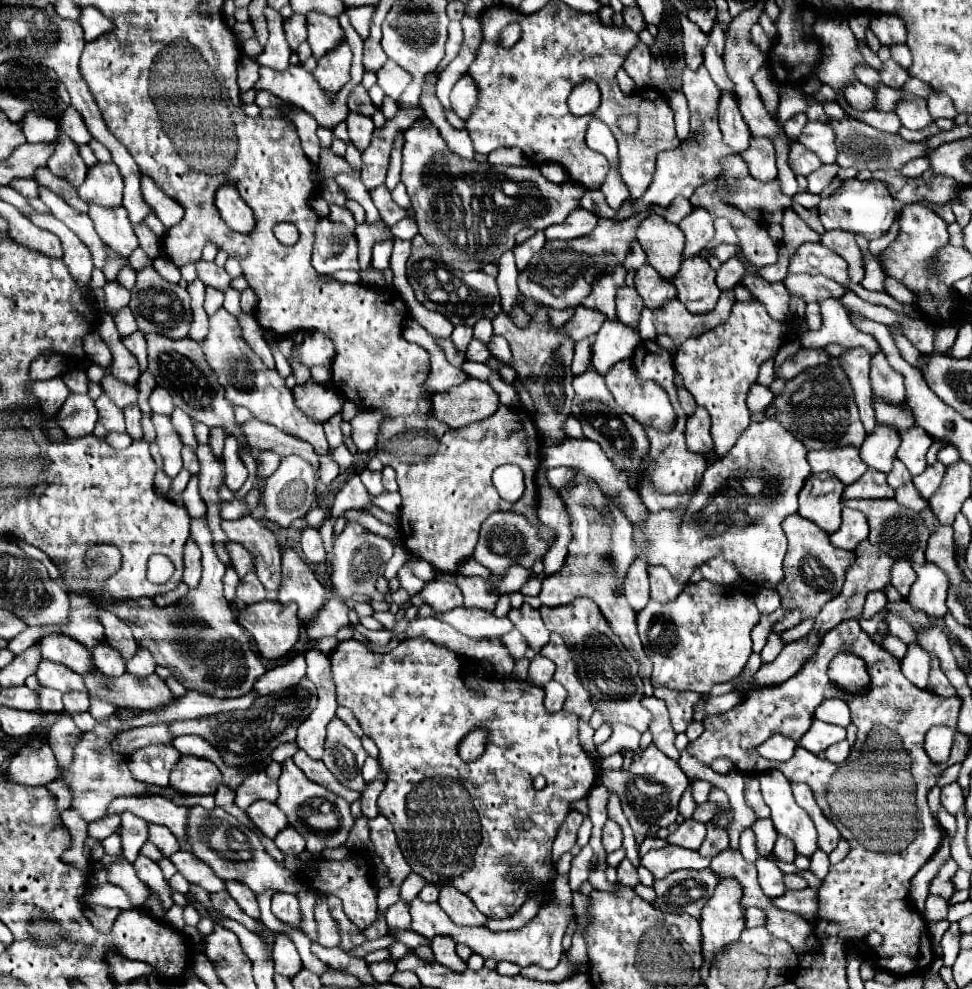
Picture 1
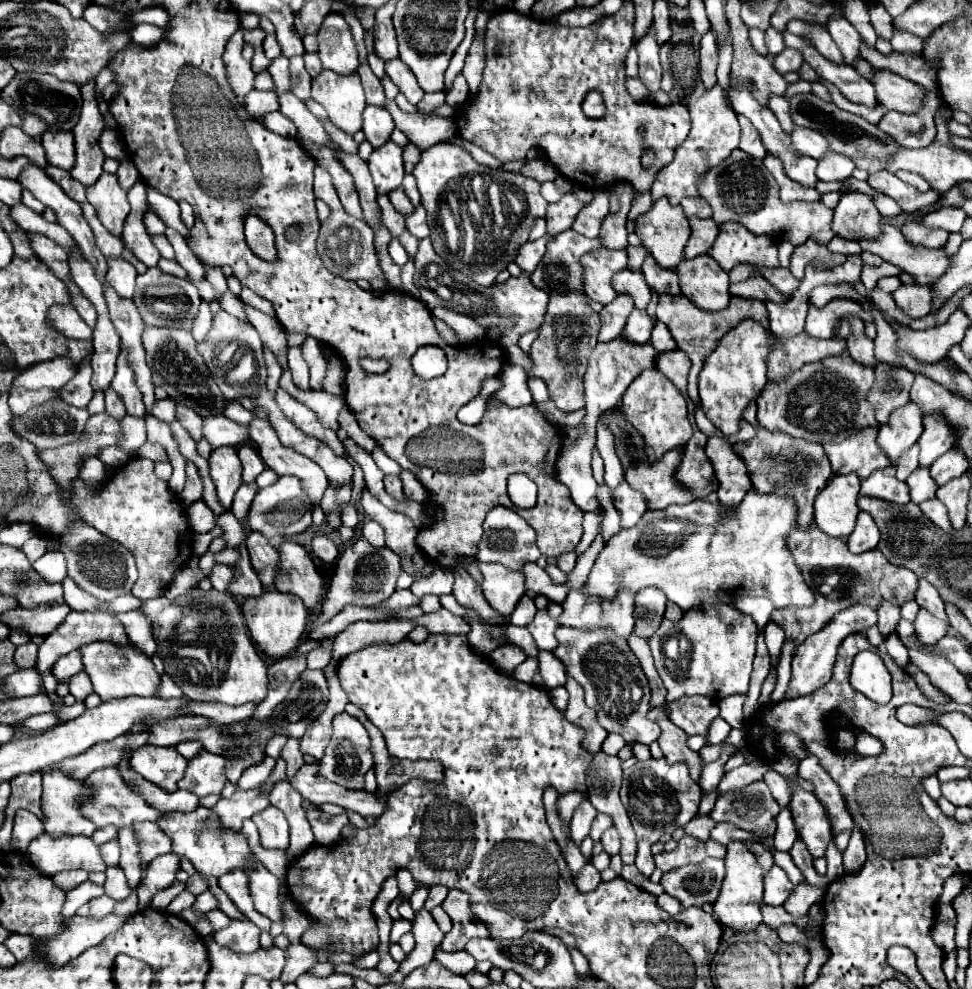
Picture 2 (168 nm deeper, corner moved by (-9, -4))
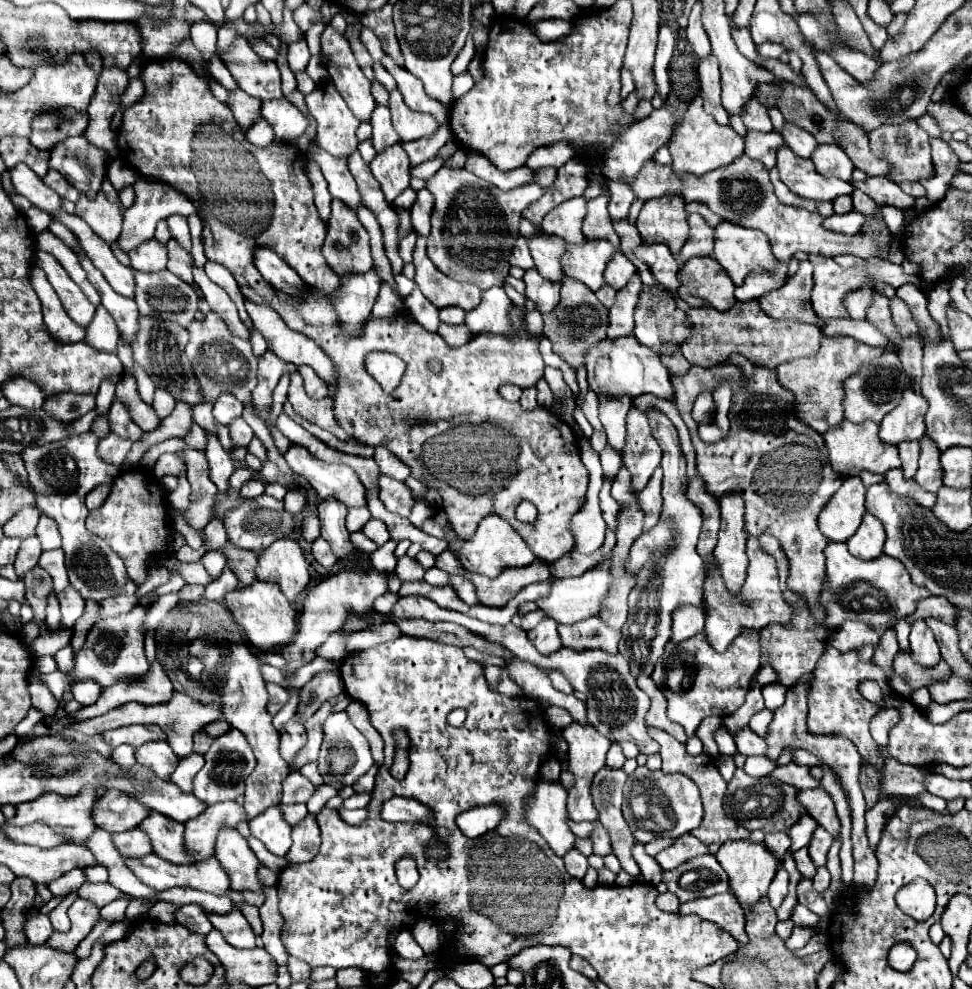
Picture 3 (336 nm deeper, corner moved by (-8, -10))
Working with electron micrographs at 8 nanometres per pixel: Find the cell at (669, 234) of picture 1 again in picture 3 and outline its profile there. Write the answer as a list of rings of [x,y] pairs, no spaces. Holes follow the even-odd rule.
[[[667,194],[647,200],[635,222],[645,244],[665,244],[677,256],[687,242],[689,226],[685,202],[679,194]]]

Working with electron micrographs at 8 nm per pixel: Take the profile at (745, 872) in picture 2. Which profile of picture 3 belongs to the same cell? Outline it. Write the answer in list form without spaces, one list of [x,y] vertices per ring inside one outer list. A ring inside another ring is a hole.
[[[729,840],[725,842],[719,852],[715,854],[717,862],[721,862],[723,870],[729,876],[729,888],[735,894],[737,902],[741,904],[741,908],[749,910],[753,908],[753,904],[757,904],[765,894],[767,888],[775,876],[777,870],[777,860],[773,858],[773,854],[765,848],[765,844],[753,844],[749,840]]]

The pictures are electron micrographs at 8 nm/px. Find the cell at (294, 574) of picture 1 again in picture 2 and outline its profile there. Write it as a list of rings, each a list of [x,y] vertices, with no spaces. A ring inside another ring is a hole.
[[[284,540],[278,546],[280,562],[274,586],[280,592],[292,592],[302,598],[306,608],[316,608],[324,594],[324,580],[318,574],[310,554],[304,546]]]

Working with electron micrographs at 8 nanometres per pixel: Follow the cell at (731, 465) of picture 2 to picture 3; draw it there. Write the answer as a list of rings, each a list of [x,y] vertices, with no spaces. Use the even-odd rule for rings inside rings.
[[[729,492],[719,496],[719,508],[721,508],[721,530],[719,530],[719,542],[713,550],[721,574],[725,578],[725,584],[731,592],[737,592],[745,580],[747,572],[747,554],[745,554],[745,508],[743,498],[737,492]]]

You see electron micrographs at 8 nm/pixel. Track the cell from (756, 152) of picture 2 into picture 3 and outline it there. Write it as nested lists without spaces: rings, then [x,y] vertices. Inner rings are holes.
[[[747,130],[745,134],[745,154],[753,160],[759,160],[765,170],[775,166],[775,150],[783,146],[783,138],[777,132],[759,134],[757,130]]]

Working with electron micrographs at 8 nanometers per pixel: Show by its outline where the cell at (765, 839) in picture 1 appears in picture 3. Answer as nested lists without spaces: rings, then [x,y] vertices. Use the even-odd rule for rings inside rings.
[[[801,814],[801,818],[787,830],[787,834],[789,834],[789,838],[791,838],[789,852],[797,852],[799,848],[807,846],[815,828],[817,828],[817,822],[815,822],[811,816]]]

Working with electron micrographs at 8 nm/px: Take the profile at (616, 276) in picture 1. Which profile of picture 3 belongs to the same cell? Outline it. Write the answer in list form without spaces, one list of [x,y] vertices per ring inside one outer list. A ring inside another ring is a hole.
[[[593,240],[585,246],[569,246],[565,256],[561,258],[563,272],[569,278],[589,286],[589,290],[597,292],[605,284],[603,270],[615,252],[617,250],[613,250],[613,244],[605,240]]]

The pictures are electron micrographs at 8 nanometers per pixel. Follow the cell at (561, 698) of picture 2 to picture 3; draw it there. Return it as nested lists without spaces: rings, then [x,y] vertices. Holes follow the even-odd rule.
[[[559,706],[545,708],[545,718],[549,720],[551,726],[557,726],[557,728],[565,728],[567,724],[573,722],[573,718],[569,716],[569,712],[565,708],[559,708]]]

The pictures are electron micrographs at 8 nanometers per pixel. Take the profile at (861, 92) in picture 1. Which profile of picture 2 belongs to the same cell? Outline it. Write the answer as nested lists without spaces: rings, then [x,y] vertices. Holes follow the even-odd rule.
[[[784,32],[784,40],[786,40],[786,48],[794,48],[794,50],[802,52],[804,60],[818,72],[818,76],[822,76],[822,78],[830,80],[832,84],[836,84],[840,88],[840,92],[848,100],[852,100],[854,104],[868,106],[868,108],[878,106],[874,86],[864,76],[860,76],[852,66],[848,66],[848,64],[834,64],[834,62],[826,60],[802,36],[794,36],[790,32]]]

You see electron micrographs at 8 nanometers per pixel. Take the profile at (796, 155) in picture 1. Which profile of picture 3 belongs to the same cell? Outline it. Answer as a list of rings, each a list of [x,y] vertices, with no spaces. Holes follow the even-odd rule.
[[[787,146],[777,150],[777,170],[781,182],[795,194],[809,200],[833,200],[839,194],[851,194],[853,186],[839,178],[825,178],[817,174],[811,160],[795,156]]]

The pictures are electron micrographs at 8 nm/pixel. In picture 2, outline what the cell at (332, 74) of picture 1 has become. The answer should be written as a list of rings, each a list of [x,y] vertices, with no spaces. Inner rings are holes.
[[[322,70],[312,80],[312,98],[324,106],[334,126],[346,134],[356,134],[362,128],[362,112],[366,98],[358,76],[338,76]]]

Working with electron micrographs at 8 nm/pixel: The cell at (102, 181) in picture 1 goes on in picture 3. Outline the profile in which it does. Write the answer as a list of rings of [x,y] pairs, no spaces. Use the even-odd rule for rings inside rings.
[[[103,192],[95,196],[81,194],[81,200],[77,202],[77,216],[85,218],[91,230],[105,242],[109,244],[117,242],[121,234],[121,222],[123,222],[119,202],[109,200]]]

